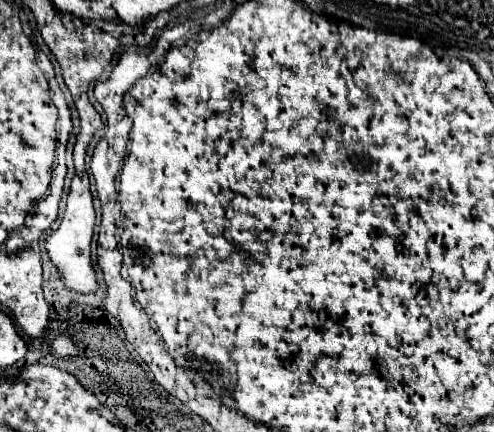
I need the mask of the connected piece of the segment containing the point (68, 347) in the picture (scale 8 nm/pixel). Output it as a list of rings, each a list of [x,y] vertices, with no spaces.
[[[61,333],[51,341],[51,355],[75,357],[75,355],[79,355],[79,349],[77,349],[77,345],[73,343],[73,339],[67,333]]]

